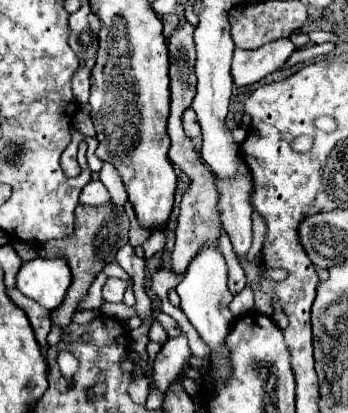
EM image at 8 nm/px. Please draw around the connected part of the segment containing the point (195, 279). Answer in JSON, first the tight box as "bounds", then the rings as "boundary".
{"bounds":[177,246,233,390],"boundary":[[[205,246],[191,260],[183,282],[177,286],[177,294],[181,296],[181,310],[185,312],[189,322],[197,328],[203,342],[209,346],[209,368],[203,372],[201,386],[207,390],[213,390],[215,386],[219,386],[219,382],[227,382],[233,376],[229,348],[225,344],[225,338],[227,338],[227,334],[231,330],[231,322],[233,322],[233,316],[229,312],[229,302],[233,300],[233,296],[227,288],[227,264],[225,264],[219,248]]]}

